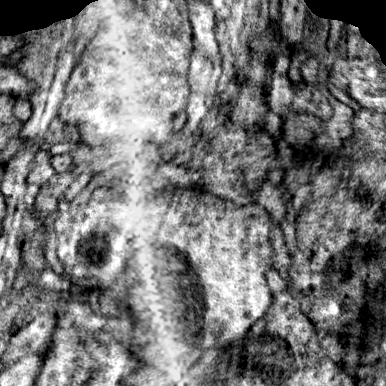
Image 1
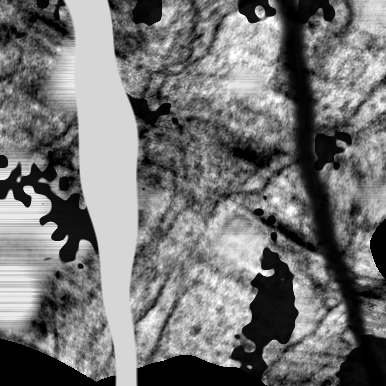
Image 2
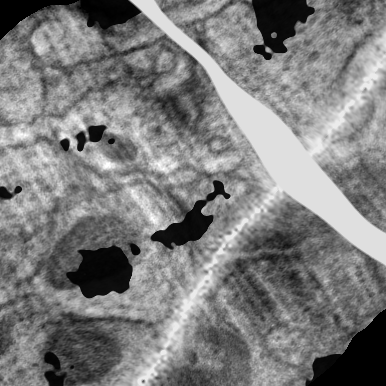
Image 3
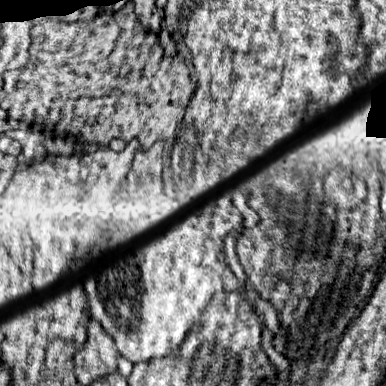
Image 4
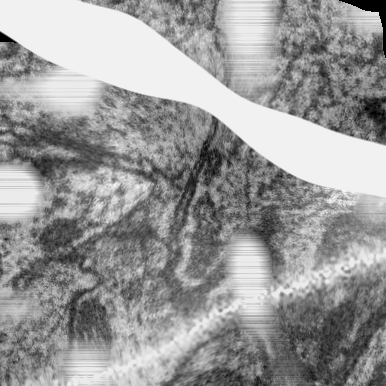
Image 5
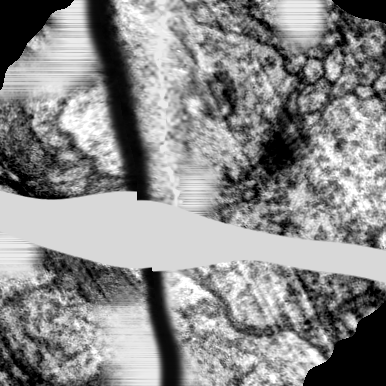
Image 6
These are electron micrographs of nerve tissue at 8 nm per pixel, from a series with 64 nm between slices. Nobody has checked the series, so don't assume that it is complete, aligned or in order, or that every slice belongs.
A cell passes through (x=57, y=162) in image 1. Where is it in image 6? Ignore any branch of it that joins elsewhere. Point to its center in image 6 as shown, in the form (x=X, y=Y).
(x=312, y=71)

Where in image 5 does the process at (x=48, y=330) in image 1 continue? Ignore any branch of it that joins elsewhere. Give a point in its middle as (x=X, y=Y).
(x=48, y=220)

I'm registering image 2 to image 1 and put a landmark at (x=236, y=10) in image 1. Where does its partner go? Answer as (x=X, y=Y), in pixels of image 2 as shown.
(x=95, y=312)

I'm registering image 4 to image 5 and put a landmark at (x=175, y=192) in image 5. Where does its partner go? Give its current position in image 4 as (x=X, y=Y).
(x=149, y=168)

